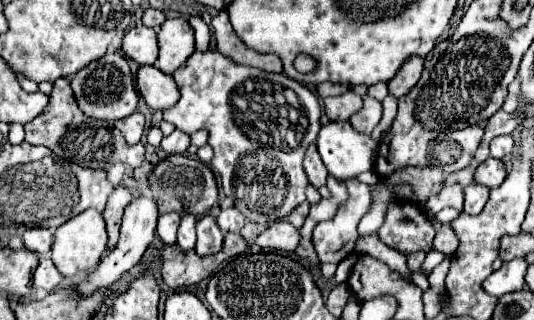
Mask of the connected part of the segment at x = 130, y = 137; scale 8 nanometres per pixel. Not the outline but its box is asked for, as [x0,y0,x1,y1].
[115,112,145,144]

